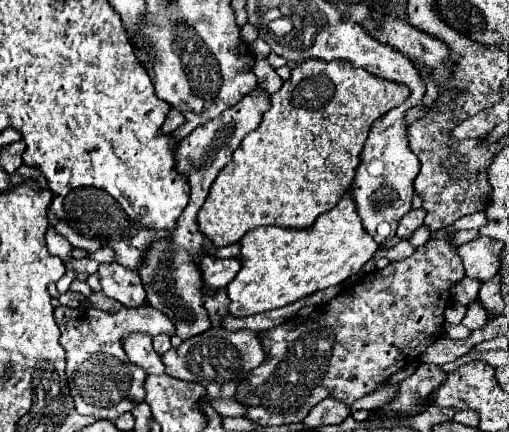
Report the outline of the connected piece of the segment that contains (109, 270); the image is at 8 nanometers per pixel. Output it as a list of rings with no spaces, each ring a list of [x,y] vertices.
[[[100,263],[98,277],[102,291],[122,305],[136,307],[146,301],[146,291],[140,275],[122,267],[120,263]]]

